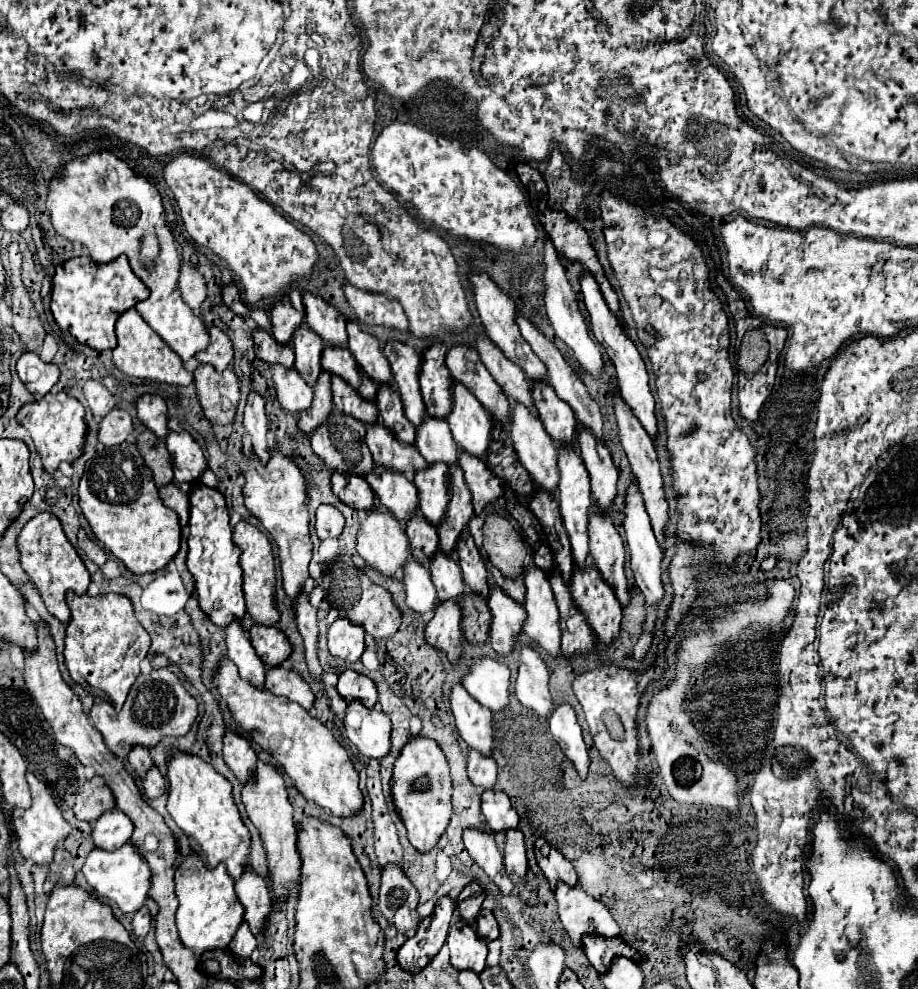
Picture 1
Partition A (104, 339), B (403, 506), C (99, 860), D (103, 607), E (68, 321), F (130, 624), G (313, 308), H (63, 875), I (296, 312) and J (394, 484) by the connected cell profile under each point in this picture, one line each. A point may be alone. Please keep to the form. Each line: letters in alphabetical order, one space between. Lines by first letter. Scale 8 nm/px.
A E
B J
C
D F
G
H
I

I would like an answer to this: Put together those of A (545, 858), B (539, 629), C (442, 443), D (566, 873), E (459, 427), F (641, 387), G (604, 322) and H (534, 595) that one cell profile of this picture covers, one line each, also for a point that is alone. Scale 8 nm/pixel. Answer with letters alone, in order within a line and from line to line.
A D
B H
C
E
F G

